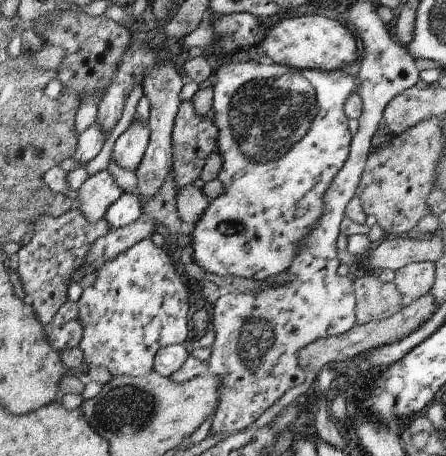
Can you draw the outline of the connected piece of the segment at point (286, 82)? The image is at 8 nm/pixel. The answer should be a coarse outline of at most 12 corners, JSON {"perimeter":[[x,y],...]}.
{"perimeter":[[215,62],[210,275],[285,272],[349,159],[342,70]]}

